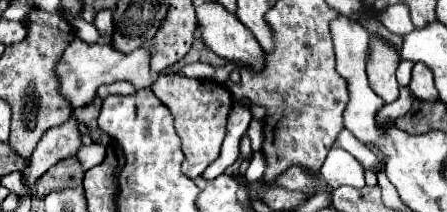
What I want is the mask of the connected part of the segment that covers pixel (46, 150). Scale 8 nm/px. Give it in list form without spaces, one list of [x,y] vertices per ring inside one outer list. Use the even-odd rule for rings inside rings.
[[[73,115],[67,119],[63,125],[51,127],[39,141],[37,149],[33,151],[27,167],[21,171],[23,183],[27,189],[33,189],[35,181],[57,161],[71,157],[79,151],[81,147],[81,129],[79,129],[79,119]]]

